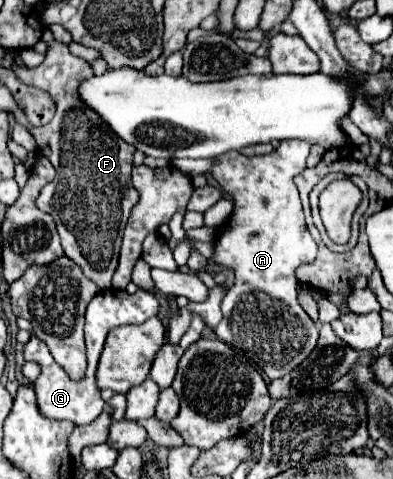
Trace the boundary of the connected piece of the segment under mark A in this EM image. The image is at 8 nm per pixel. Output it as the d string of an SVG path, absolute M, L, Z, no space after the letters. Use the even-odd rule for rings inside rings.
M282 140L276 150L264 156L244 156L230 150L218 158L188 160L174 158L172 166L186 176L212 174L226 194L232 196L234 212L224 230L214 240L212 262L220 268L234 270L234 286L222 300L222 322L216 336L234 348L244 350L266 372L270 380L294 370L316 346L318 330L298 304L298 280L294 270L316 260L316 242L304 224L302 204L294 176L306 168L312 144L304 140Z

